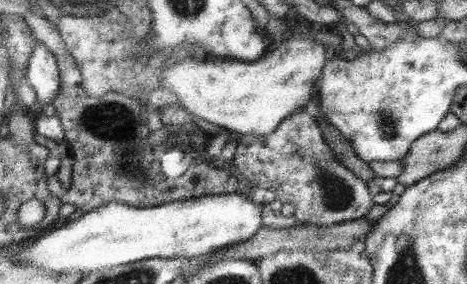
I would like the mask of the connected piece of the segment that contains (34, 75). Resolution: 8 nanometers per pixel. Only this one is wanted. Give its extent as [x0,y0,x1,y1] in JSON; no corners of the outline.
[24,43,59,105]

